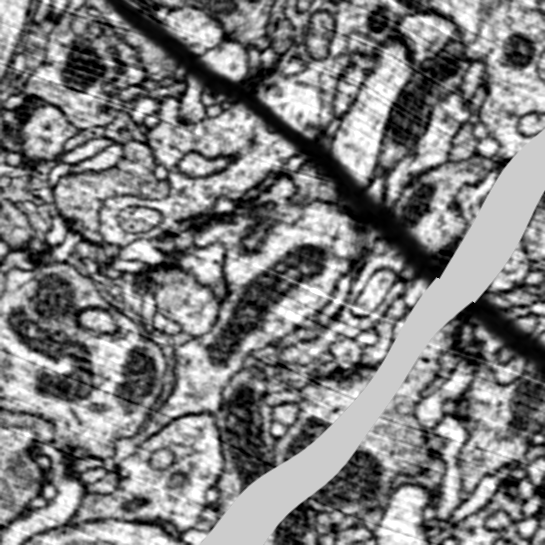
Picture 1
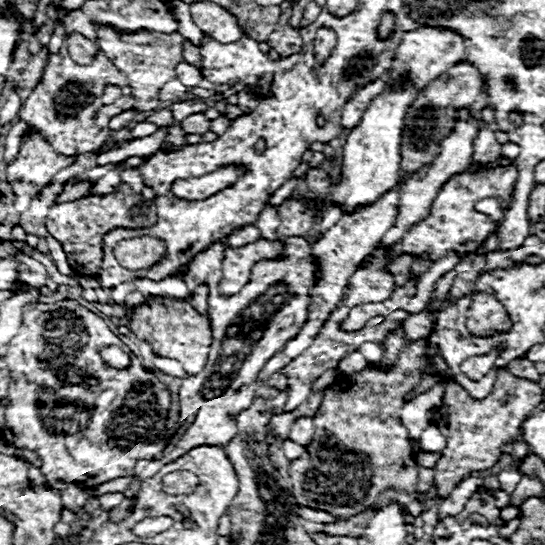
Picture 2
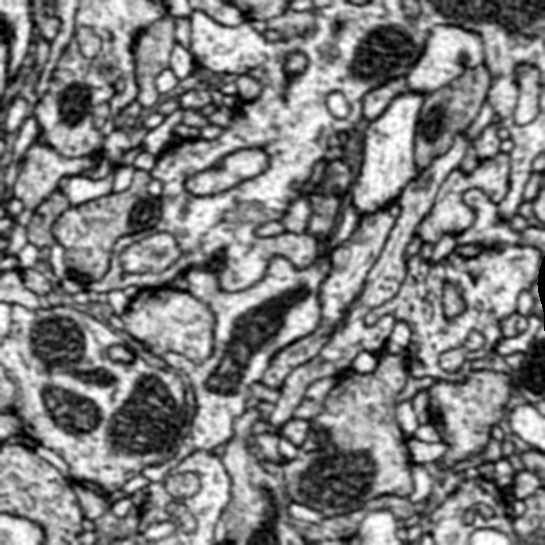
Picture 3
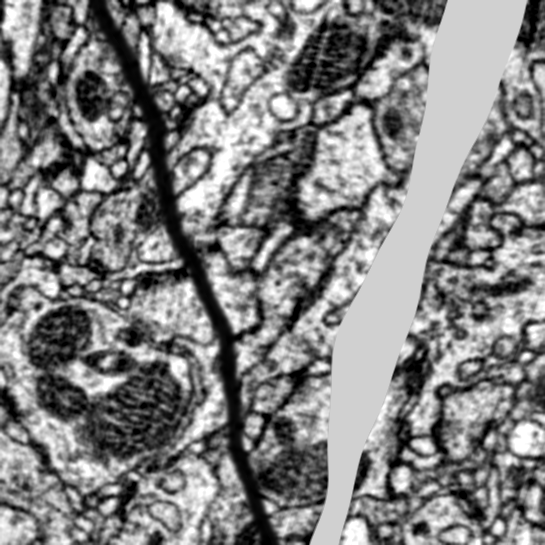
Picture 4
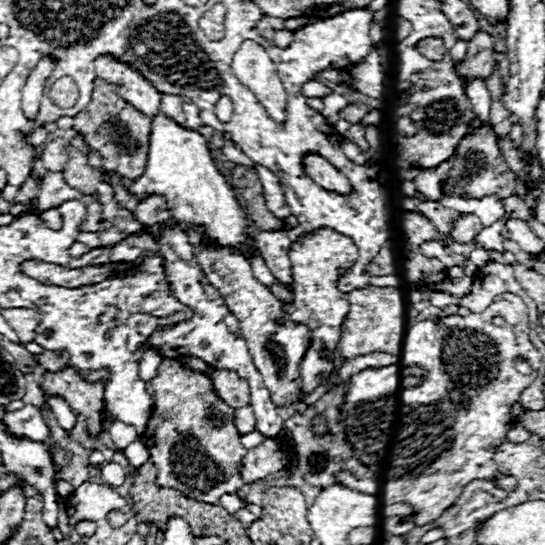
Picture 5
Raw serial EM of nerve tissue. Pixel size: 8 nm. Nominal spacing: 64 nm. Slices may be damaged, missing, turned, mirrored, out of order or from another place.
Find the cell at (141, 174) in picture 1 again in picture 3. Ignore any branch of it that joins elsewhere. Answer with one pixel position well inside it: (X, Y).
(90, 231)

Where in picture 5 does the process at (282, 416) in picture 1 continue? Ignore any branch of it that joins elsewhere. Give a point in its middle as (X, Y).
(243, 419)

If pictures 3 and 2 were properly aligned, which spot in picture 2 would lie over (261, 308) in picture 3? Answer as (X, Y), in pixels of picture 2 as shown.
(246, 315)

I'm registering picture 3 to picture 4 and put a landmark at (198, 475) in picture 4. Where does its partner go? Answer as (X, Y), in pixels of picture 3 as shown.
(210, 478)

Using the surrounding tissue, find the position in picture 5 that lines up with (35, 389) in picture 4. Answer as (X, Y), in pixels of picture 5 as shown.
(493, 400)

